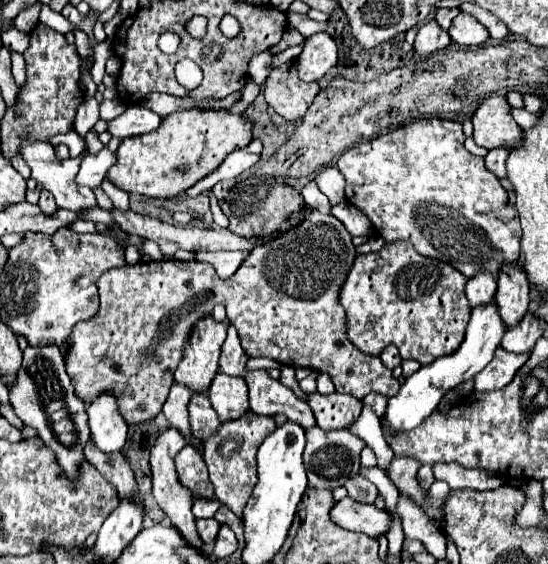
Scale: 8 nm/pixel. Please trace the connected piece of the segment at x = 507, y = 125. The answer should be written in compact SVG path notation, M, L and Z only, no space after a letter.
M491 96L481 102L471 122L475 128L473 138L477 146L483 146L487 150L501 146L513 150L517 144L523 142L523 130L513 120L511 106L501 96Z

